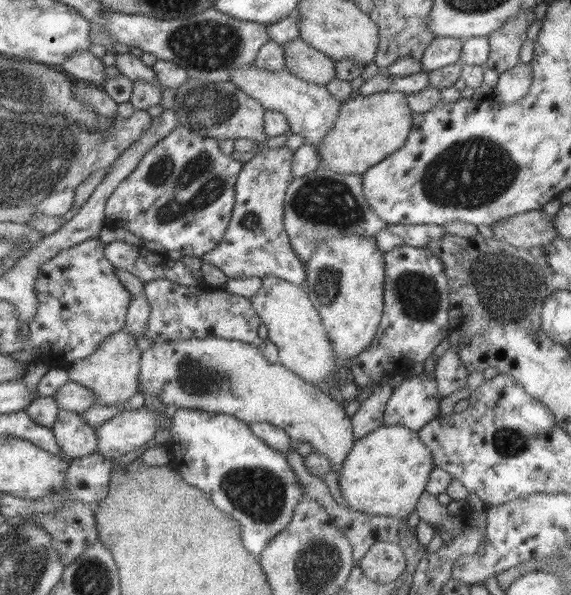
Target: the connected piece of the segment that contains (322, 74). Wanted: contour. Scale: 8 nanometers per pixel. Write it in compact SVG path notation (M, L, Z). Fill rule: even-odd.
M300 37L280 45L283 48L284 69L298 79L322 86L336 79L333 60L306 44Z

